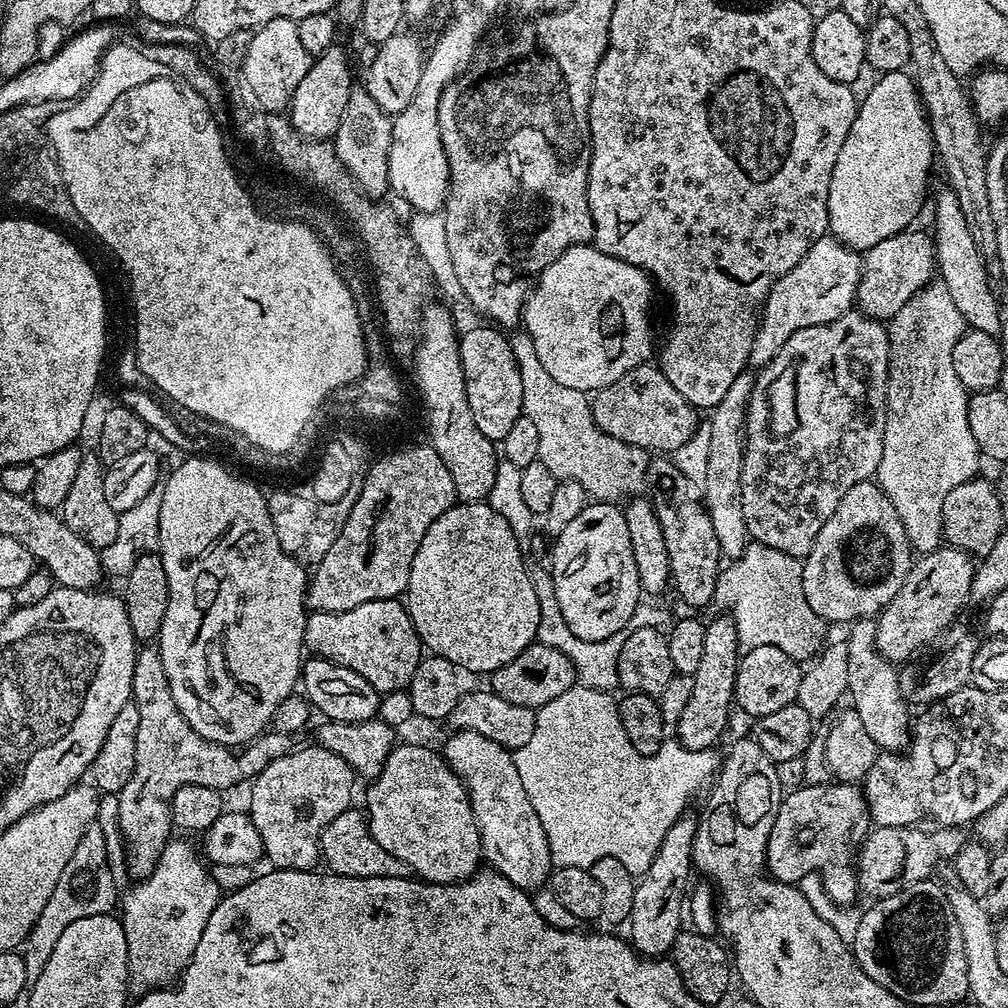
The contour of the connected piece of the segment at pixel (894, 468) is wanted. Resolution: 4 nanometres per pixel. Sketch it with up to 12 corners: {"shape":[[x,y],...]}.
{"shape":[[933,282],[887,321],[874,480],[917,553],[982,461],[954,374],[966,325]]}

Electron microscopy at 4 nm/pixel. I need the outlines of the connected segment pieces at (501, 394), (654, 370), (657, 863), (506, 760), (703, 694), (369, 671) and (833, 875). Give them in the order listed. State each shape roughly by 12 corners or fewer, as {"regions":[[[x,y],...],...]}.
{"regions":[[[499,327],[459,337],[466,398],[486,438],[522,415],[522,379]],[[651,363],[590,401],[606,435],[649,454],[690,441],[697,409]],[[697,817],[670,826],[626,921],[641,956],[682,931]],[[456,730],[442,755],[468,789],[491,871],[525,890],[554,871],[515,755]],[[731,615],[708,620],[690,703],[674,726],[715,749],[734,713],[742,645]],[[399,599],[312,612],[304,646],[381,694],[422,659]],[[855,783],[804,784],[780,801],[767,871],[818,873],[835,904],[858,896],[854,845],[870,831]]]}

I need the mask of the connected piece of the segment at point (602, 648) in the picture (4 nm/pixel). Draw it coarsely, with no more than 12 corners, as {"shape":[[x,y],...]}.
{"shape":[[526,562],[536,641],[571,658],[585,688],[615,691],[629,631],[586,642],[562,615],[549,567]]}

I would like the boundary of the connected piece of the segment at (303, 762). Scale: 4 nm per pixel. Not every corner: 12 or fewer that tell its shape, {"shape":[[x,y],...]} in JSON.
{"shape":[[312,742],[251,781],[273,869],[313,871],[354,771]]}

